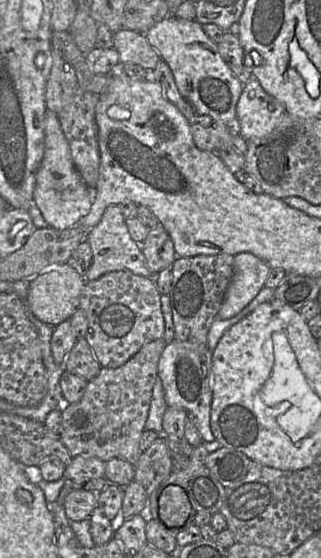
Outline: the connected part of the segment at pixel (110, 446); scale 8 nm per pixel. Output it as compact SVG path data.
M163 339L154 340L146 343L124 365L117 368L102 367L98 375L88 382L83 397L64 409L60 437L72 458L93 456L104 462L120 458L135 466L143 453L140 441L149 414L153 387L158 379L158 362L165 346Z

